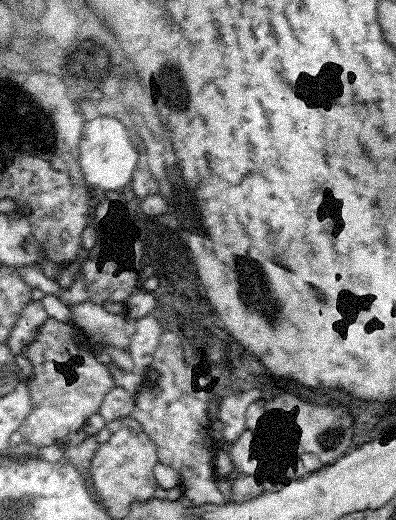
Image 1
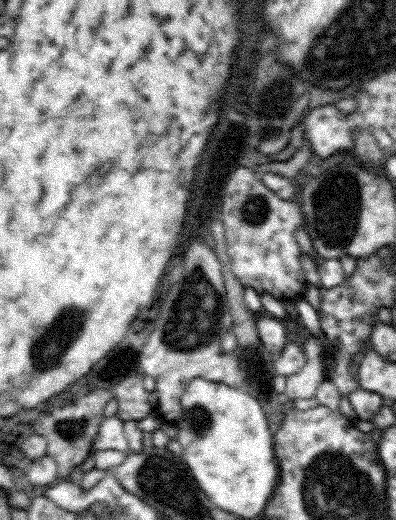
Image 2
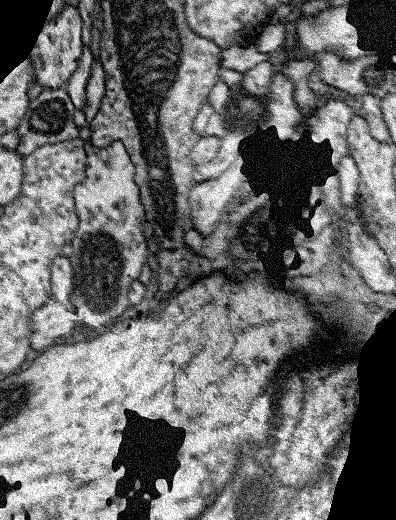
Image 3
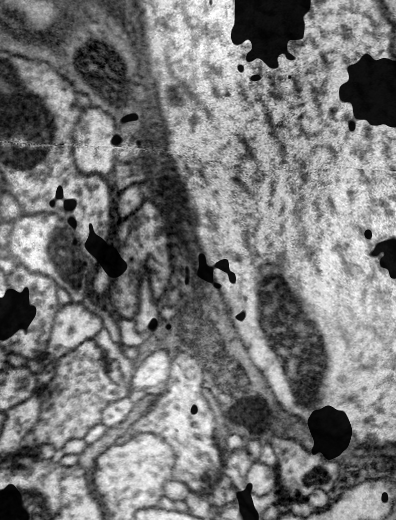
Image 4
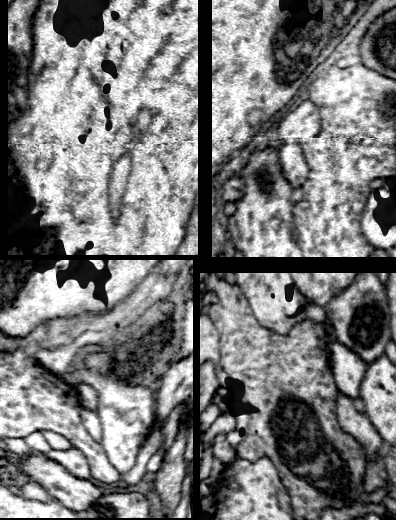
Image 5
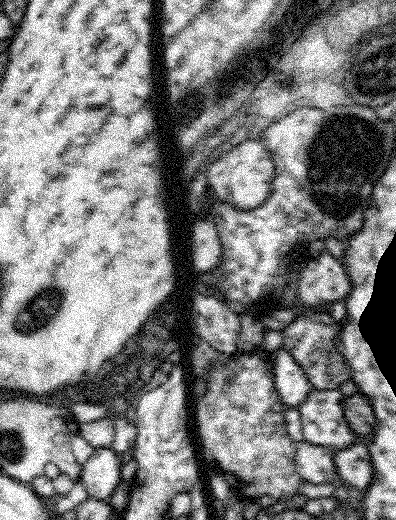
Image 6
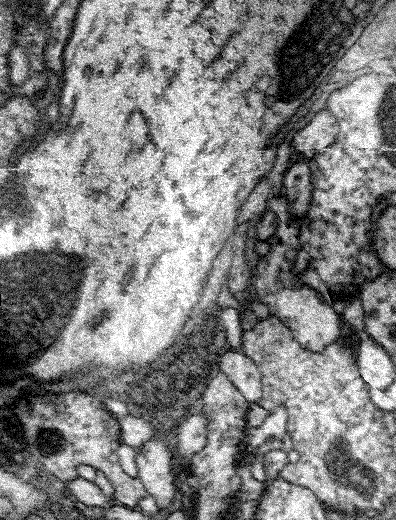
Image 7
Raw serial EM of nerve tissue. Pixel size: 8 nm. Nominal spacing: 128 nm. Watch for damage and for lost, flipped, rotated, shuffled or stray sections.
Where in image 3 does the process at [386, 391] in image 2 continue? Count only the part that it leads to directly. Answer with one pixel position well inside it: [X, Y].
[57, 49]

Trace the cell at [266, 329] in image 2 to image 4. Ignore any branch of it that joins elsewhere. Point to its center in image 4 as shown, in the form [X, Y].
[151, 376]

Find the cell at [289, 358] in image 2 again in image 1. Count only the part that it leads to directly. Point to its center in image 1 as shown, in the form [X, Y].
[117, 405]

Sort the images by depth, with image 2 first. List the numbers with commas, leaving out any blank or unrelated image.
2, 4, 1, 6, 7, 5, 3

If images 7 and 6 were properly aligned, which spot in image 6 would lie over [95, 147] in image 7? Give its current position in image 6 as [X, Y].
[42, 139]

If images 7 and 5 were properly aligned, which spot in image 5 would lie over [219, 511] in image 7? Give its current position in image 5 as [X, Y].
[176, 486]

